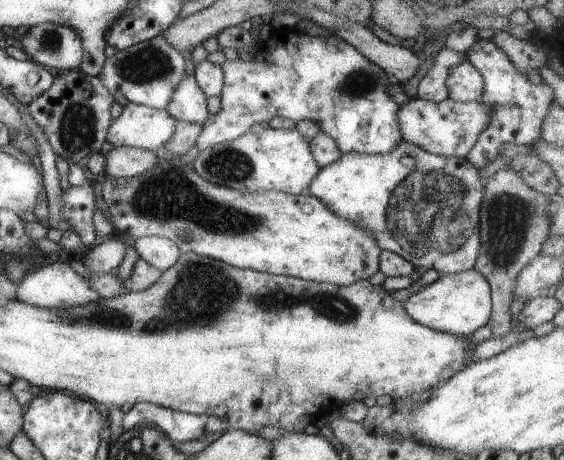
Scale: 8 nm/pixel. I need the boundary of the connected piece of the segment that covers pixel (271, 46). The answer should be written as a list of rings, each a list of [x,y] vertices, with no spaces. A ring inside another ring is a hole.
[[[287,27],[273,29],[273,35],[257,46],[253,60],[227,59],[221,65],[224,72],[224,87],[219,96],[221,108],[203,124],[196,140],[200,151],[245,135],[255,122],[269,122],[275,116],[291,118],[295,123],[305,119],[317,121],[320,130],[335,140],[342,153],[385,154],[403,141],[397,120],[400,106],[393,102],[388,93],[388,86],[395,83],[393,77],[341,37],[299,34]]]

